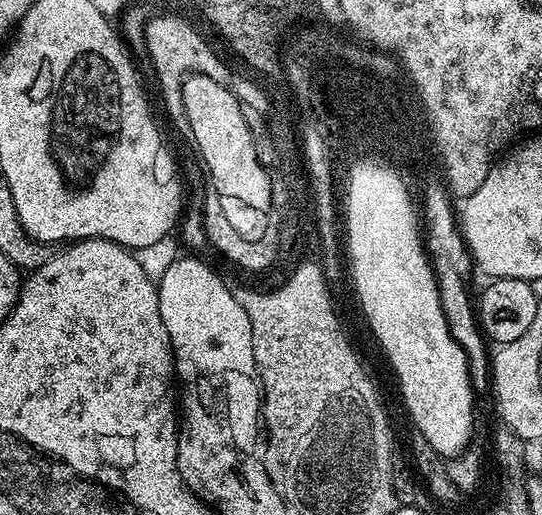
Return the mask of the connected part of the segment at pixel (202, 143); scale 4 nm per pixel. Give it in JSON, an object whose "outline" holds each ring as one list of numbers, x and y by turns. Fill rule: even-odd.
{"outline":[[190,73,182,80,179,94,181,109,185,112,185,121,189,124,189,133,201,152,199,158,204,172,207,174,208,184,213,185,224,199,238,201,249,209,268,210,272,203,271,179,268,172,260,165,260,159,256,157,253,133,248,129,247,121,241,111,242,102,229,90,229,87,215,79,207,79,202,73]]}

